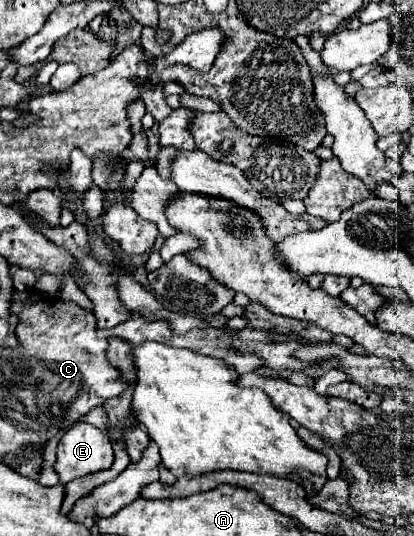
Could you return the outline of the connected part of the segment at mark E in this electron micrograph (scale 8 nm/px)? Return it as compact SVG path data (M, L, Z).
M75 423L57 447L53 469L59 475L59 483L67 485L73 479L109 469L111 465L113 449L105 431L87 423Z

